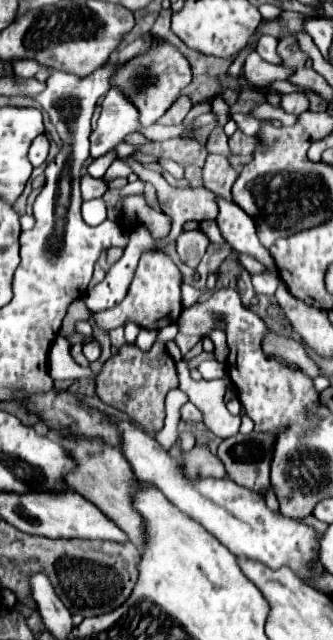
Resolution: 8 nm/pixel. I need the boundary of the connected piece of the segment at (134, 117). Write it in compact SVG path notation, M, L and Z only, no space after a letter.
M112 86L112 88L108 90L104 102L102 102L102 114L100 114L100 118L98 118L98 126L96 126L96 130L90 134L90 144L92 144L90 152L92 152L92 158L100 158L100 156L104 156L106 152L110 152L114 146L122 144L124 138L130 136L130 134L142 134L142 136L146 136L148 140L168 140L168 138L179 137L183 129L183 123L177 125L176 128L164 128L163 125L159 124L148 126L148 128L142 126L140 120L138 120L138 110L136 110L136 106L128 100L128 96L126 96L120 88Z

